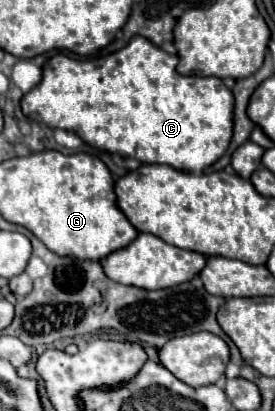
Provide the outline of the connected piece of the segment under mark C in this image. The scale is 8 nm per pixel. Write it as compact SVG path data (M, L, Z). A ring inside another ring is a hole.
M139 35L133 37L129 41L129 45L125 45L121 51L111 53L111 55L101 57L101 59L71 59L71 57L67 57L63 53L57 53L57 55L53 55L45 63L43 79L39 81L39 85L35 89L31 89L27 95L23 95L23 99L21 99L21 111L27 117L35 119L37 123L45 123L51 129L73 131L77 137L81 137L87 145L91 145L95 149L109 151L109 153L119 153L119 155L127 155L127 157L135 157L141 163L165 163L165 165L171 165L171 167L181 169L181 171L187 171L187 173L201 173L203 169L207 169L209 165L213 165L227 151L227 145L229 145L231 135L233 135L233 93L217 77L197 77L197 75L185 77L185 75L179 75L175 71L177 61L179 61L177 55L165 53L163 49L159 49L157 45L153 45L151 41L147 41L145 37L139 37Z

